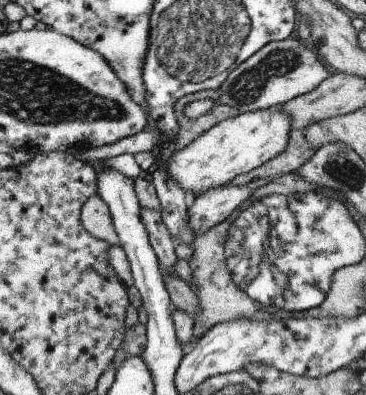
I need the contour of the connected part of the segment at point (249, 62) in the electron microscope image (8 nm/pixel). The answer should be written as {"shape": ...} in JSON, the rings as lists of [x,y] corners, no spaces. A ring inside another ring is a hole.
{"shape":[[[291,35],[283,40],[267,43],[235,67],[220,89],[220,103],[238,109],[240,114],[255,112],[272,106],[283,106],[295,97],[307,94],[328,77],[325,62],[318,59],[317,52],[308,42]]]}

